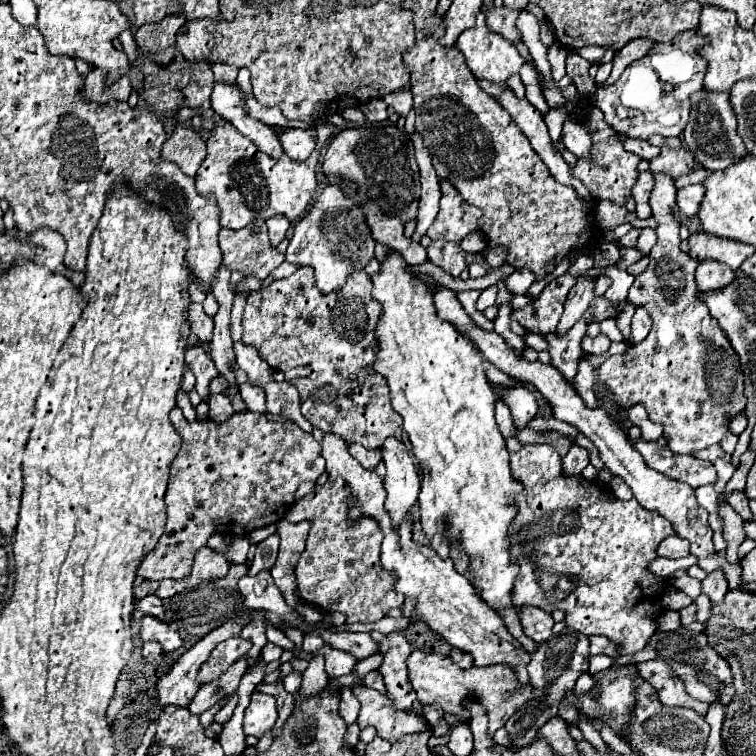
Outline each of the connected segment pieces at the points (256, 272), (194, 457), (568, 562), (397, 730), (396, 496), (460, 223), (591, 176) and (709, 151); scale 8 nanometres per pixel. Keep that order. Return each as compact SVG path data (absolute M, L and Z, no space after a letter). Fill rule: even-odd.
M254 220L242 230L222 228L220 250L226 268L240 270L244 276L266 278L284 262L284 254L270 246L264 220Z
M180 408L170 412L170 422L180 434L183 442L180 452L172 461L169 481L164 497L167 520L164 536L160 544L148 554L146 562L138 566L138 576L146 580L180 580L186 578L192 570L194 554L206 546L208 538L218 532L228 532L234 536L248 536L250 532L270 526L284 518L288 508L296 500L296 490L302 482L316 480L324 472L322 446L298 428L294 422L272 422L258 412L236 412L224 422L214 420L194 420L188 422L182 416Z
M524 444L520 452L510 454L510 468L514 480L524 484L524 490L512 498L518 514L510 524L510 562L520 566L512 588L512 606L536 606L544 612L560 608L566 612L568 628L586 636L606 636L624 646L624 654L642 650L664 612L660 602L662 578L648 572L646 566L656 558L658 544L674 534L672 524L658 512L642 508L636 498L622 502L606 494L598 488L602 486L598 480L564 476L562 458L548 444ZM520 534L540 534L540 538L520 544Z
M354 686L354 694L362 704L358 716L360 728L374 726L378 730L378 736L388 742L396 742L406 734L432 730L432 726L426 720L422 720L422 716L418 716L416 712L394 708L392 700L380 694L378 690Z
M395 437L387 438L381 448L386 466L384 487L387 492L386 510L392 516L394 528L406 518L420 492L420 476L414 458L406 446Z
M442 180L442 200L440 200L440 212L432 226L428 228L428 236L432 240L454 240L460 242L470 232L480 232L480 216L482 210L468 204L458 190L448 182Z
M592 104L582 108L582 112L578 114L578 120L584 122L586 128L590 130L590 136L592 136L592 160L578 158L576 168L572 168L572 174L576 178L580 178L598 200L606 198L606 200L612 200L614 204L624 204L626 198L632 194L632 186L636 184L636 178L638 178L636 166L640 162L640 156L636 156L632 152L626 152L622 148L622 140L618 138L614 128L610 128L606 124L602 112L598 112L598 108L594 108Z
M702 88L690 96L690 120L684 128L684 142L692 150L694 158L708 170L724 170L732 162L740 160L746 154L746 146L736 132L736 116L730 112L728 96L722 92L710 92Z

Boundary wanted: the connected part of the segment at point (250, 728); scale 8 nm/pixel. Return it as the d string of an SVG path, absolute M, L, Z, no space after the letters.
M254 692L250 704L245 710L243 730L246 734L252 734L260 738L266 730L270 730L276 722L276 700L268 694Z

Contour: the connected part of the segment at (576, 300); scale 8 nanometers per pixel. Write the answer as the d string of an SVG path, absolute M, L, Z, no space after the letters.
M592 276L578 278L576 286L570 290L568 300L564 304L564 314L558 324L558 332L556 332L558 336L564 336L574 326L574 320L578 320L578 316L582 316L582 312L590 306L594 298L594 284L596 284L596 278Z

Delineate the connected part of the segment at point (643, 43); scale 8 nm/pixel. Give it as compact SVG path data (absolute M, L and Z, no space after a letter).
M638 38L638 40L628 42L622 50L616 52L616 56L613 58L612 72L608 80L603 87L596 84L596 88L606 88L609 85L614 84L616 80L620 78L620 74L628 68L628 64L640 60L640 58L646 56L652 48L654 48L654 40L650 40L650 38Z

